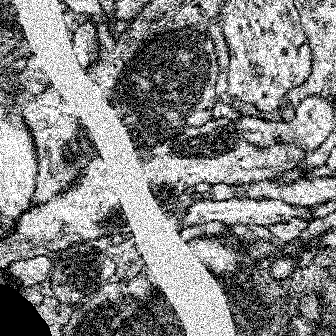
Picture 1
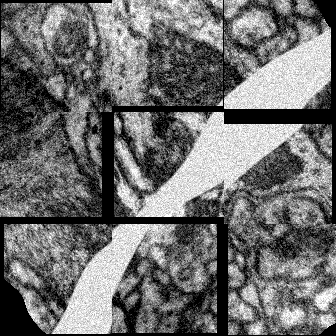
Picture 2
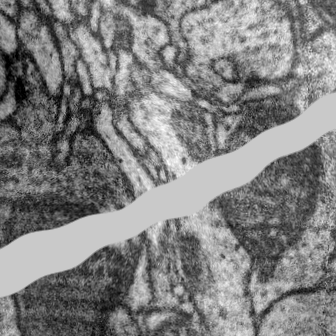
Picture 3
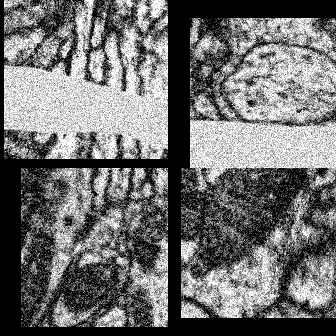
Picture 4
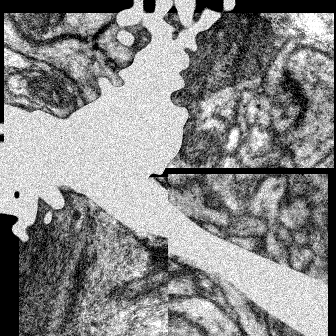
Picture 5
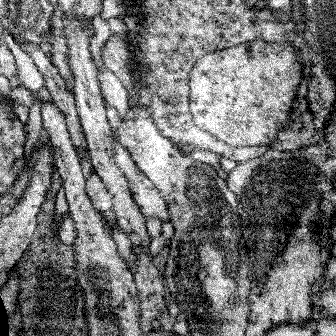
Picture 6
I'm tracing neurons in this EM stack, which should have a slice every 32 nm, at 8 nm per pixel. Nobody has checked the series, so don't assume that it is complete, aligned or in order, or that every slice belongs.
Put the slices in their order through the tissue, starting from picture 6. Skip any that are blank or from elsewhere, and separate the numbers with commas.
6, 4, 1, 3, 5, 2

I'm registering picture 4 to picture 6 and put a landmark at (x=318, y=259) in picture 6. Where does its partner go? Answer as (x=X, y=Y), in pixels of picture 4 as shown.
(x=263, y=297)

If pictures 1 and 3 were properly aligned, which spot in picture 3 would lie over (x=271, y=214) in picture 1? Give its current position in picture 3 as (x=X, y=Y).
(x=102, y=120)

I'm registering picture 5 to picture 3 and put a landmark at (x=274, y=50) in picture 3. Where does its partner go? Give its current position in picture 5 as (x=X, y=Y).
(x=312, y=72)

